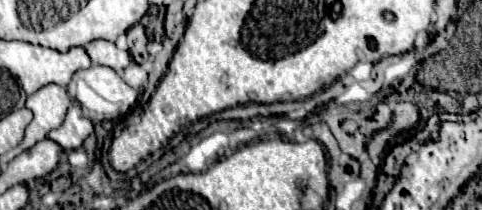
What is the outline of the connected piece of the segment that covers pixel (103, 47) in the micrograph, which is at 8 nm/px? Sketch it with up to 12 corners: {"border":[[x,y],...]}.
{"border":[[93,40],[85,46],[93,64],[123,72],[131,56],[113,42]]}

